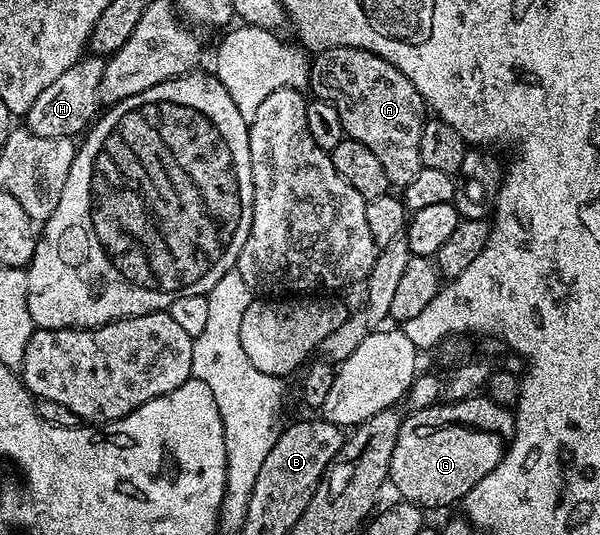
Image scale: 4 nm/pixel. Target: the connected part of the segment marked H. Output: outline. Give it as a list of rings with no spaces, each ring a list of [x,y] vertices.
[[[89,54],[80,58],[73,66],[69,66],[69,70],[65,70],[65,74],[61,74],[61,78],[57,78],[57,82],[52,82],[39,95],[37,102],[29,106],[25,127],[33,134],[37,134],[37,138],[65,138],[66,136],[75,138],[86,133],[101,108],[99,83],[103,77],[104,63],[104,57]]]

